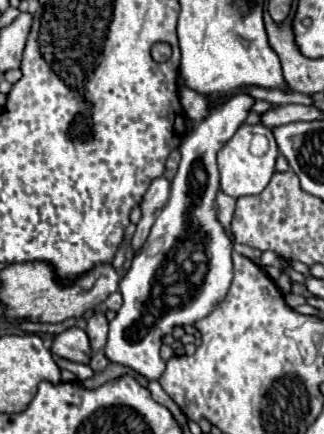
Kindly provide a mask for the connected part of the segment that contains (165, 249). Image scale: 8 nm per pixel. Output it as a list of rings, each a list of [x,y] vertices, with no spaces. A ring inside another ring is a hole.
[[[235,94],[225,104],[211,110],[211,114],[193,128],[183,144],[181,162],[175,178],[171,180],[169,202],[157,214],[155,224],[147,236],[147,242],[133,254],[129,270],[119,280],[119,292],[123,304],[115,318],[109,322],[109,338],[103,348],[111,362],[133,368],[147,380],[159,380],[165,370],[165,360],[159,356],[161,338],[171,334],[175,326],[195,324],[211,314],[227,296],[233,278],[233,242],[217,218],[215,198],[219,192],[219,170],[215,156],[227,140],[245,122],[253,98],[249,94]],[[189,228],[201,234],[201,244],[209,264],[183,264],[185,252],[179,250],[179,242],[191,242]]]

